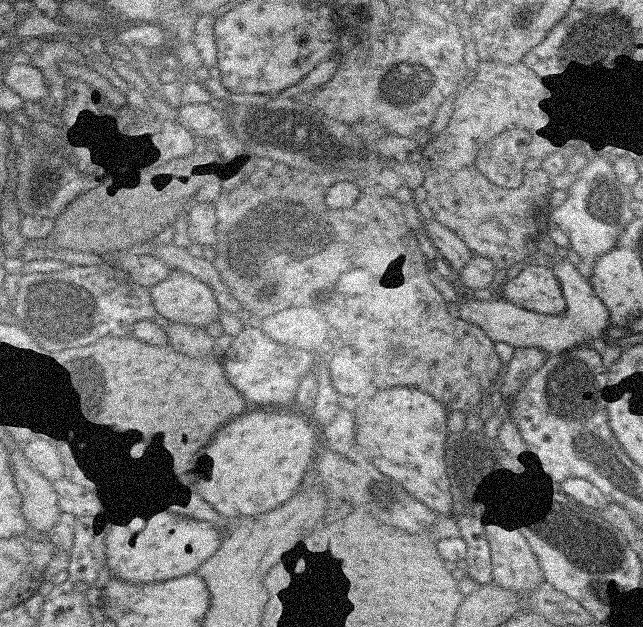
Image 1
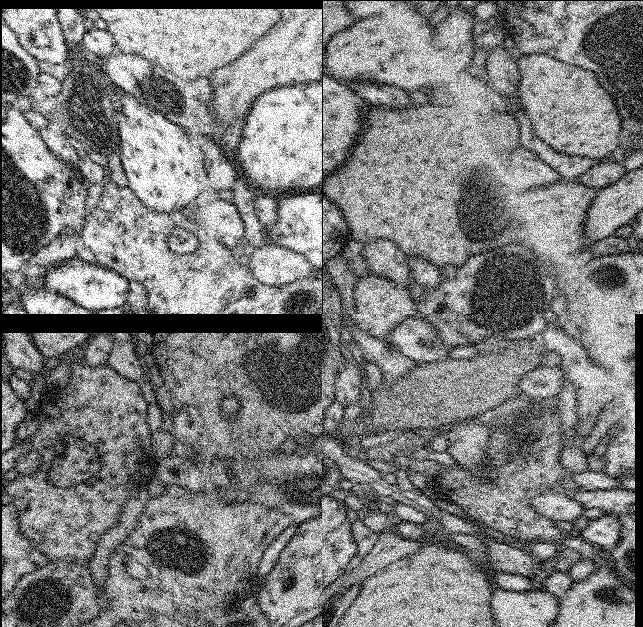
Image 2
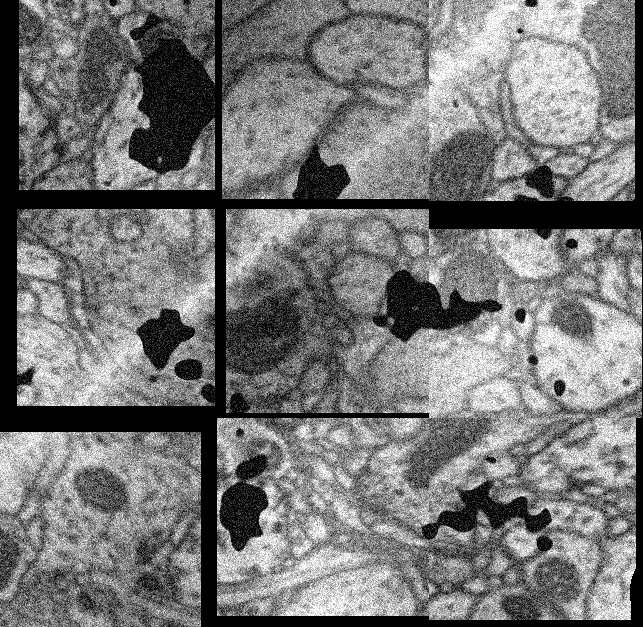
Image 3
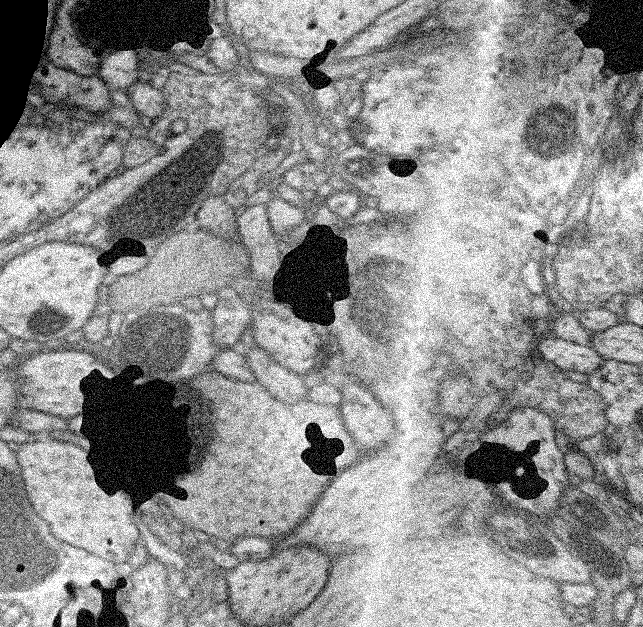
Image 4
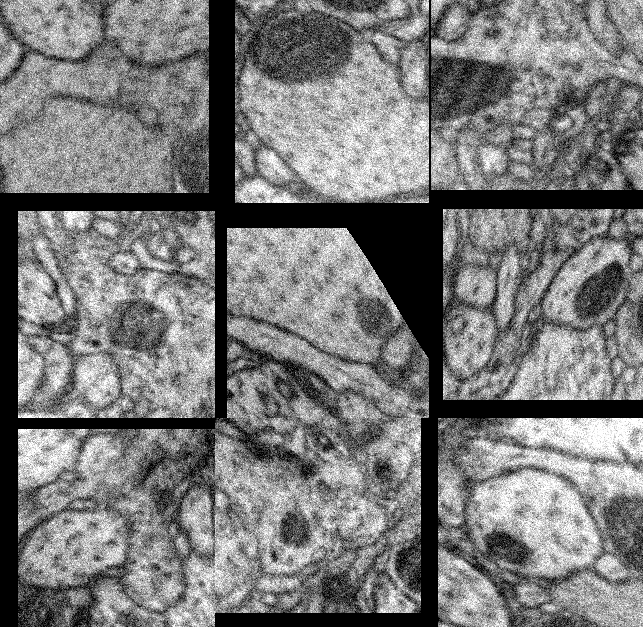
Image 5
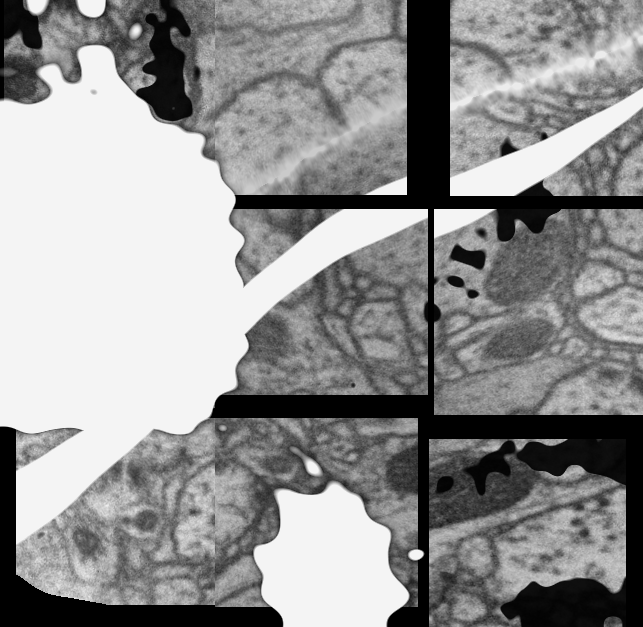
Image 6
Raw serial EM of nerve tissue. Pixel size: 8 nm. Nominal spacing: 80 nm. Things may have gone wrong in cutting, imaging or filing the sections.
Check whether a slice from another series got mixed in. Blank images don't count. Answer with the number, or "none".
none

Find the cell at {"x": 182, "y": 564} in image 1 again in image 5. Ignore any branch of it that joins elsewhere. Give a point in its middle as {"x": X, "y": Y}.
{"x": 65, "y": 18}

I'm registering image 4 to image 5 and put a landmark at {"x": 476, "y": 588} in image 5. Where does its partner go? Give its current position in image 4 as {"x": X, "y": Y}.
{"x": 60, "y": 366}

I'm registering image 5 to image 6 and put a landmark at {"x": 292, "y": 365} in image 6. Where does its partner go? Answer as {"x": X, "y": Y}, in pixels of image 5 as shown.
{"x": 123, "y": 297}

